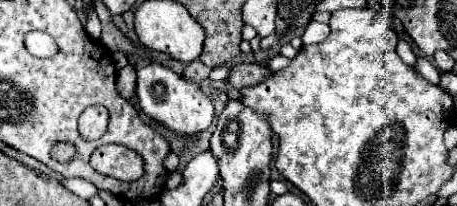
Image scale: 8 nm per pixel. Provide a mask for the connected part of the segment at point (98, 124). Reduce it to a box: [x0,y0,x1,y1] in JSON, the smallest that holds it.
[79,106,109,140]

